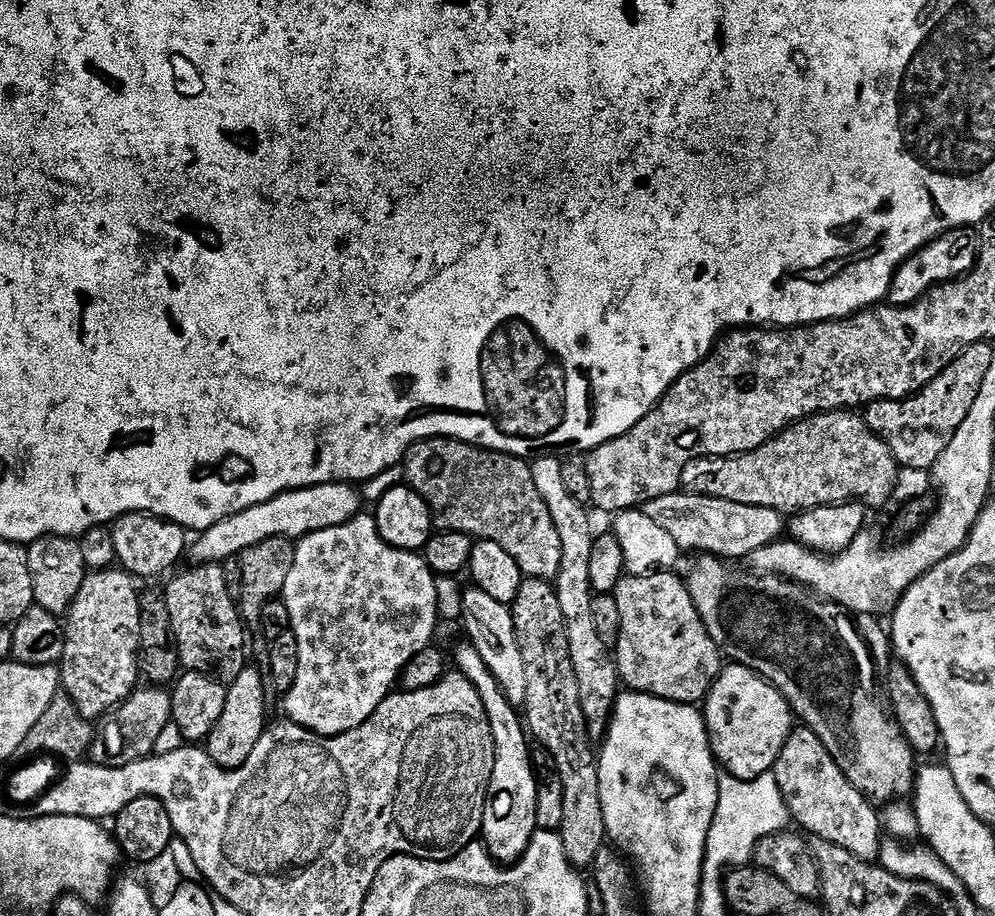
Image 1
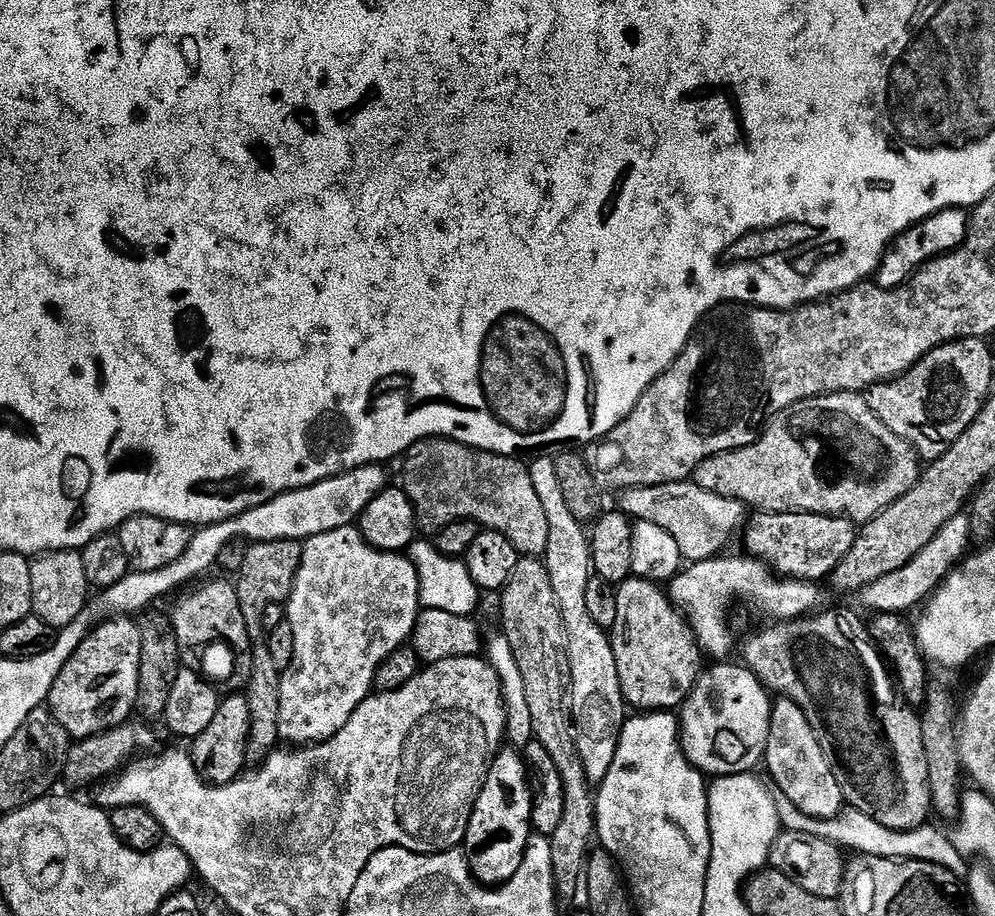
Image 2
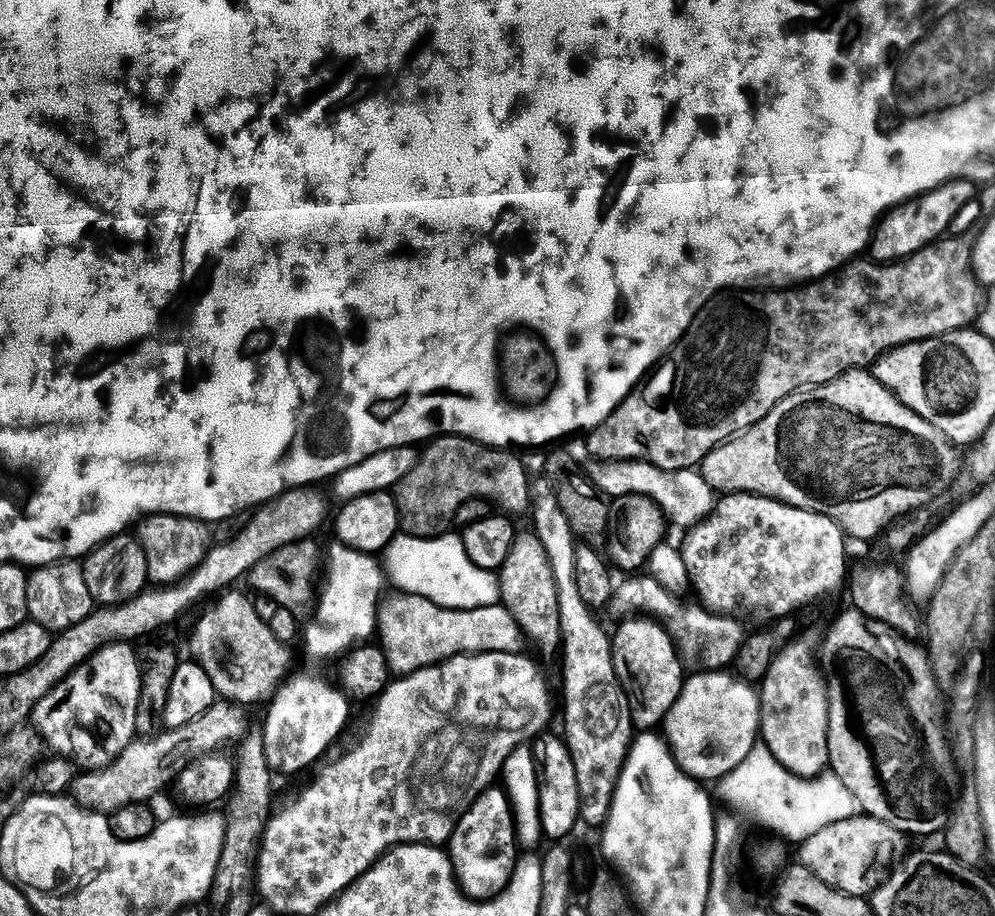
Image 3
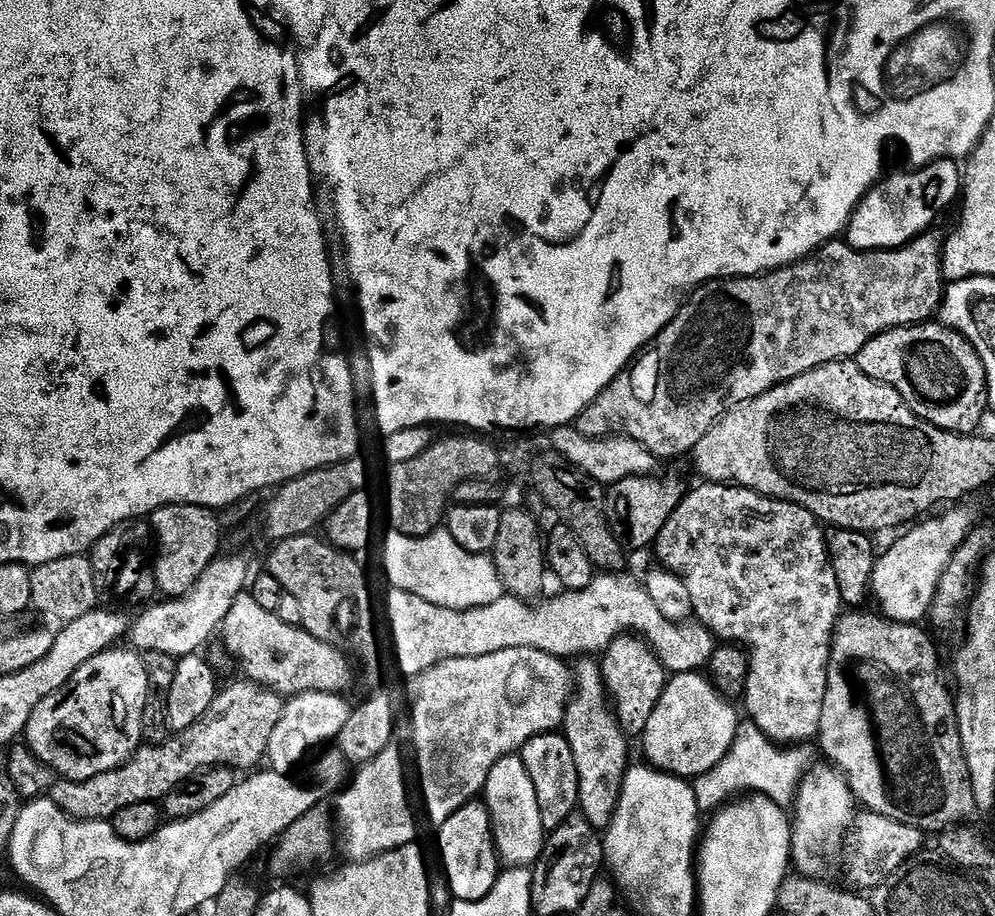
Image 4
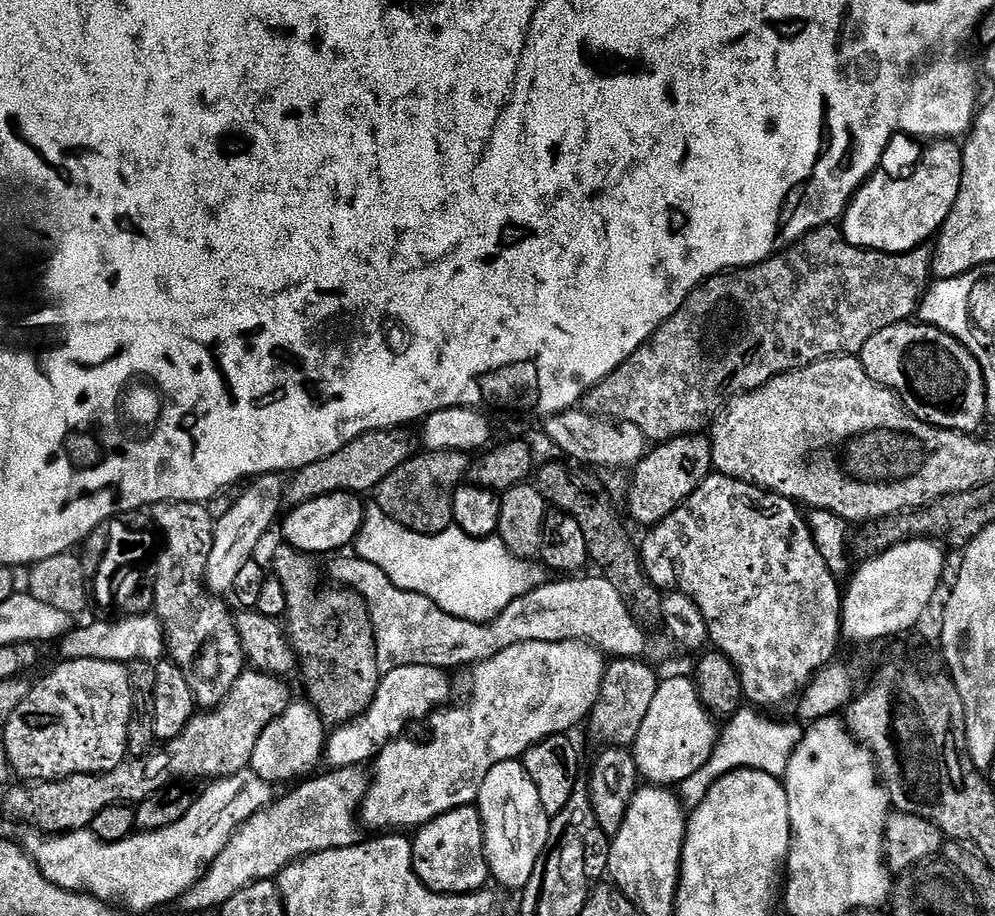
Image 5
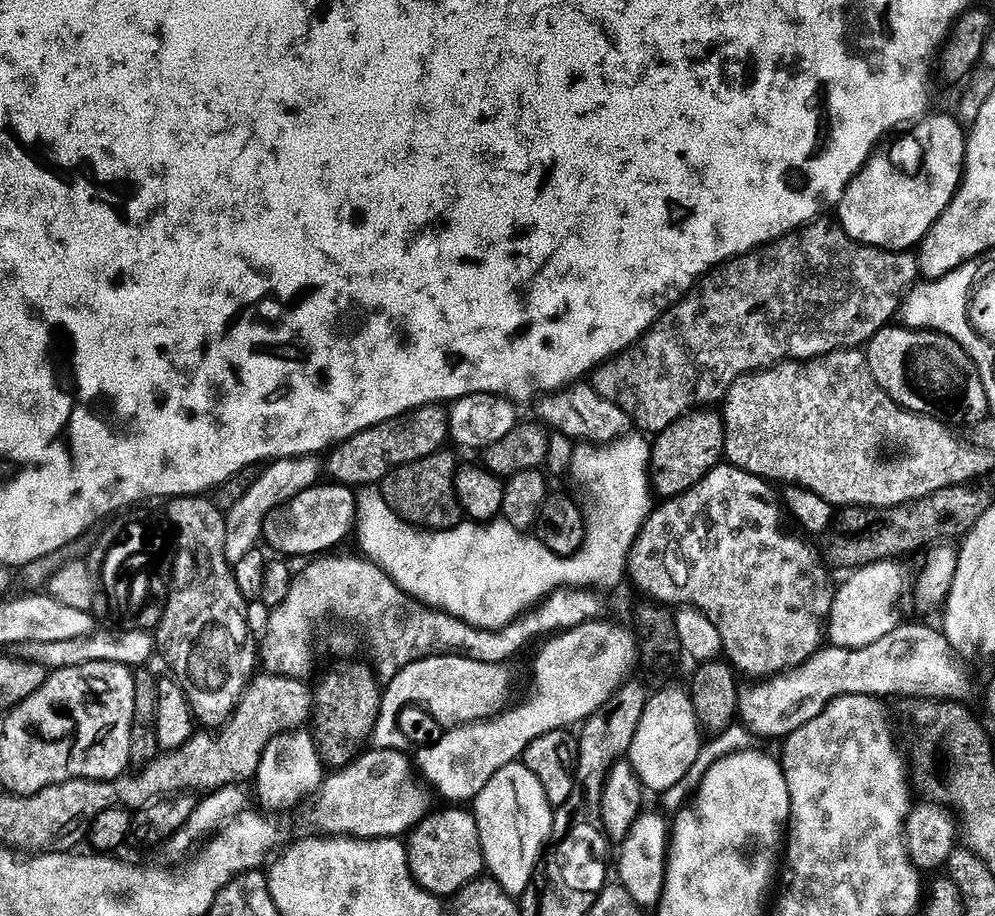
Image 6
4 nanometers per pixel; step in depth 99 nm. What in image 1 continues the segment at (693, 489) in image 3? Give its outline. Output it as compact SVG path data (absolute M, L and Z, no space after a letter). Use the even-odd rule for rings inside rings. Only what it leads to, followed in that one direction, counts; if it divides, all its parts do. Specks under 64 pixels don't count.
M683 490L671 492L643 505L643 512L666 530L685 553L696 552L718 556L729 562L740 562L751 557L759 548L775 544L786 532L786 520L773 508L726 502L709 496L691 496Z

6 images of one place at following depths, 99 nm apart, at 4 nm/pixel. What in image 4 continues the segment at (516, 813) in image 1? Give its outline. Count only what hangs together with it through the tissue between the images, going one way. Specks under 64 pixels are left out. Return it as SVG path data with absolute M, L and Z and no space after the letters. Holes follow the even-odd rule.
M480 802L459 808L435 836L451 895L457 900L480 900L488 896L502 873L502 860L496 850L494 823L488 808Z

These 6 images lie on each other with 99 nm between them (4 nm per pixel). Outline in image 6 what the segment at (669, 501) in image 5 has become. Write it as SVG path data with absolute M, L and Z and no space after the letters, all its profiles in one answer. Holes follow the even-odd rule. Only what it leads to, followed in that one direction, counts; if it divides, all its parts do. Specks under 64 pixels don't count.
M692 410L688 415L680 417L679 420L668 427L665 432L659 433L655 437L652 451L651 467L655 469L651 473L651 483L654 485L655 493L662 498L680 496L683 492L688 492L695 484L702 482L706 474L719 468L724 455L724 417L719 411L714 410Z

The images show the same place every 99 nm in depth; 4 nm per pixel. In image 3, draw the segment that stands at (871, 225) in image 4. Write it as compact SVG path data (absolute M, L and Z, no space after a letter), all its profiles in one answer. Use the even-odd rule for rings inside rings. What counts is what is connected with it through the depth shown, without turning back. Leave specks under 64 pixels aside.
M954 180L933 192L926 192L923 196L909 200L907 204L901 204L899 208L893 208L872 233L871 259L878 264L896 264L918 254L918 250L935 244L937 240L945 239L953 231L952 223L959 218L960 211L971 200L973 203L977 196L977 185L969 183L968 180Z

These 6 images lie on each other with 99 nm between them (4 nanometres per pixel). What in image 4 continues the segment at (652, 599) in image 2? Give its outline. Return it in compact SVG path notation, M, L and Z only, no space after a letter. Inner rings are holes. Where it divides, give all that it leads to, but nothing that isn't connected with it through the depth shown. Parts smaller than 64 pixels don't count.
M639 635L619 636L602 656L604 682L608 685L609 697L614 701L614 711L625 725L643 725L650 718L653 708L662 698L670 673L659 655Z

